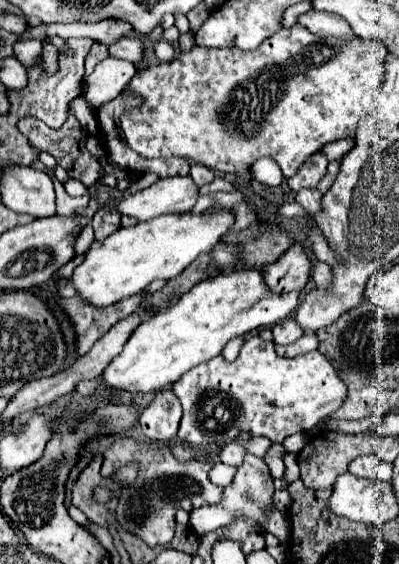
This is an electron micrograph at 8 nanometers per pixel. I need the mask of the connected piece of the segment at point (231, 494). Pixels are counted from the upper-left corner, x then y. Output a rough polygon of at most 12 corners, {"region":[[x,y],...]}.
{"region":[[256,455],[236,469],[222,503],[190,513],[196,535],[250,519],[282,543],[290,521],[276,509],[274,477]]}

